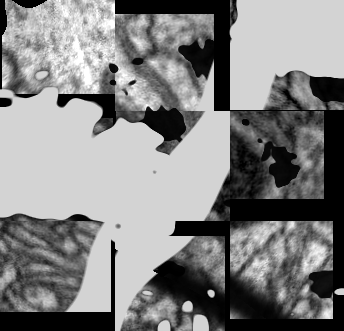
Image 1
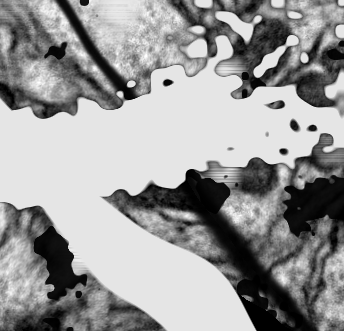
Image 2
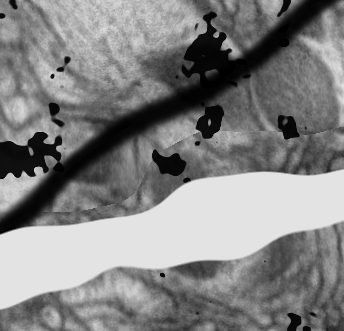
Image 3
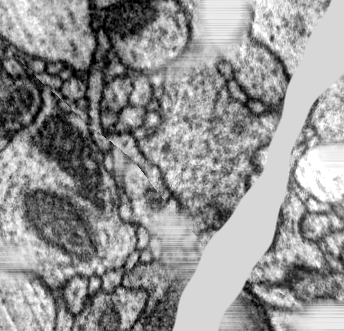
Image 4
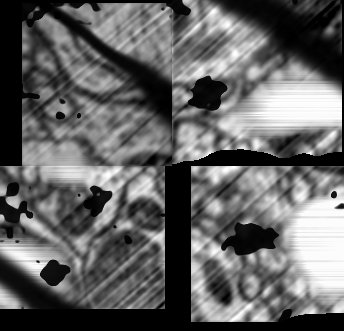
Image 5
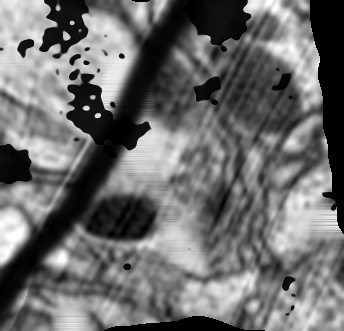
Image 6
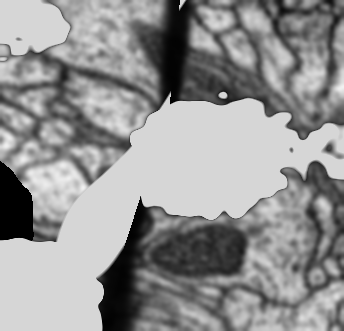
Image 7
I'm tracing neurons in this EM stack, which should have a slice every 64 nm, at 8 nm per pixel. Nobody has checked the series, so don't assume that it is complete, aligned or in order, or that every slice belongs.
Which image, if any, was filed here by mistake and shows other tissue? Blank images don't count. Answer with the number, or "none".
4

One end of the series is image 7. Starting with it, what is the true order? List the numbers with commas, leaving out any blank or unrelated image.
7, 1, 6, 3, 5, 2

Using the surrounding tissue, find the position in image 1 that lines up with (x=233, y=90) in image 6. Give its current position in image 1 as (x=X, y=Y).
(x=317, y=185)

